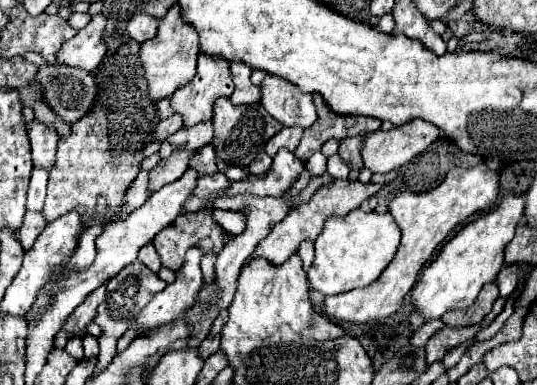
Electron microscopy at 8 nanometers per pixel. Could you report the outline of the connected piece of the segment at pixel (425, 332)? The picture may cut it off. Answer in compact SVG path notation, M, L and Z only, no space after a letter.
M430 320L430 322L424 322L424 324L412 334L410 344L412 344L412 346L424 346L424 344L428 342L428 338L430 338L434 332L442 330L442 328L444 328L444 322L442 322L442 320Z

